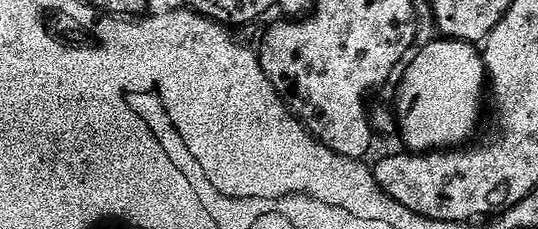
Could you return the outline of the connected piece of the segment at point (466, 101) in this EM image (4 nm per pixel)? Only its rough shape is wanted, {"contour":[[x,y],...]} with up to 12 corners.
{"contour":[[436,37],[399,76],[409,152],[456,149],[480,123],[488,70]]}

